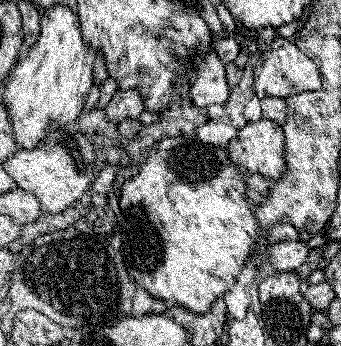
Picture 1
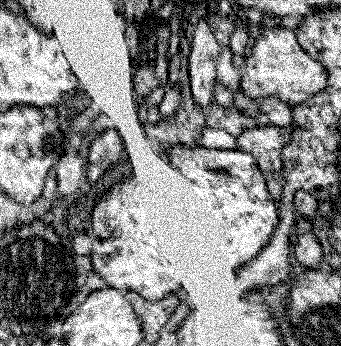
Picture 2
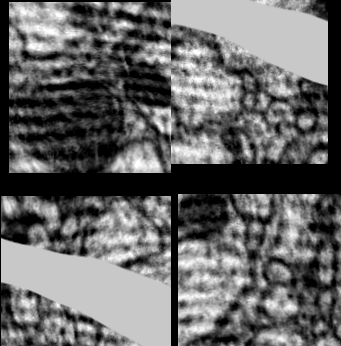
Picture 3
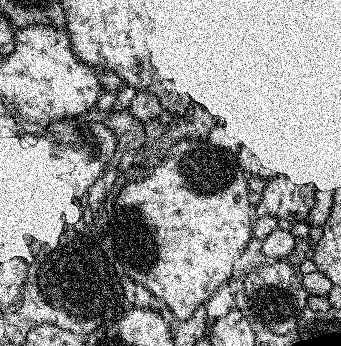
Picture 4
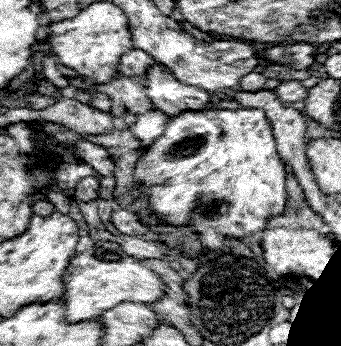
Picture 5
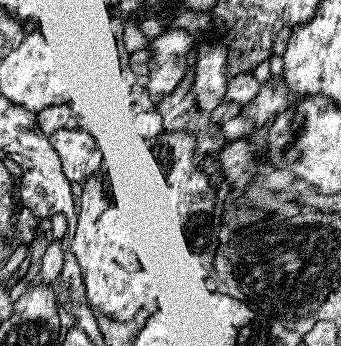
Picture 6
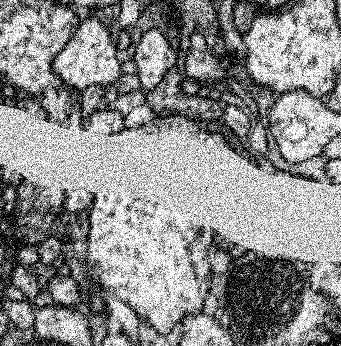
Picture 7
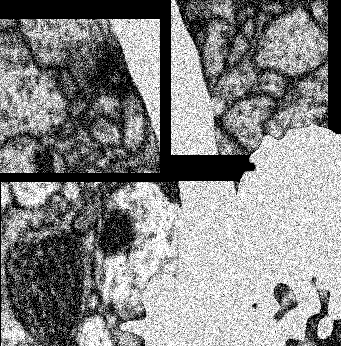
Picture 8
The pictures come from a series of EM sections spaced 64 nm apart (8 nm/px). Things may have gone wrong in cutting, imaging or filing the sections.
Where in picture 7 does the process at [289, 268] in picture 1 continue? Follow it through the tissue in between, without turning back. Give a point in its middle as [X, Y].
[64, 291]

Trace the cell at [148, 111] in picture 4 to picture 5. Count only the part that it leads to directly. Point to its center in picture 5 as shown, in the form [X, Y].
[87, 189]

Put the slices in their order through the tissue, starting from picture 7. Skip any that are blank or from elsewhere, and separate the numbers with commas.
7, 2, 5, 8, 6, 3, 1, 4

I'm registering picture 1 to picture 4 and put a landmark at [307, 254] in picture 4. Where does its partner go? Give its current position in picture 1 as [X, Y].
[320, 266]

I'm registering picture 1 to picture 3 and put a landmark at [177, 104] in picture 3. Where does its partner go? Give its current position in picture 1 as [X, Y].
[15, 115]

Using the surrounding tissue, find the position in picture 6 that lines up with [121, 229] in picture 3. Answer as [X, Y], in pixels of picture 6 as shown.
[33, 66]

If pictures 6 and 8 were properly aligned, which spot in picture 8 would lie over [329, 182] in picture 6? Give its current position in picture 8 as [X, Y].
[33, 200]

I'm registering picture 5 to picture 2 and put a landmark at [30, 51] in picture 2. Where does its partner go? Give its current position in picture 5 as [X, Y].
[21, 251]

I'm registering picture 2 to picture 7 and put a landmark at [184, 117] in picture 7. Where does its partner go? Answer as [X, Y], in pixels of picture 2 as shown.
[174, 146]

